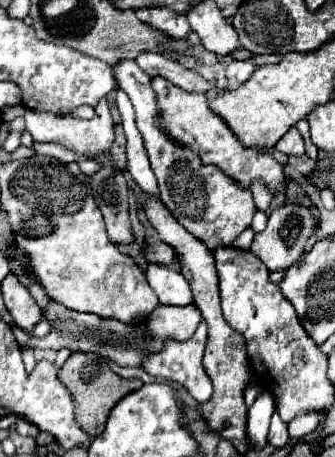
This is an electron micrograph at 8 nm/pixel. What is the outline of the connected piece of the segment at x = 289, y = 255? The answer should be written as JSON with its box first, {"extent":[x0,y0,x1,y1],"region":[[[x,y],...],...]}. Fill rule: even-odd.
{"extent":[251,204,315,270],"region":[[[287,204],[281,206],[277,210],[273,210],[273,214],[269,216],[267,228],[259,234],[255,234],[251,244],[251,252],[269,268],[269,270],[283,270],[289,268],[291,264],[295,264],[299,260],[299,256],[303,254],[305,248],[305,240],[309,240],[309,236],[313,234],[315,220],[311,216],[311,210],[299,206],[299,204]]]}

